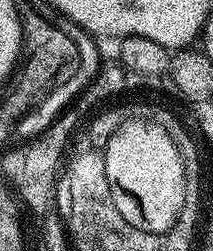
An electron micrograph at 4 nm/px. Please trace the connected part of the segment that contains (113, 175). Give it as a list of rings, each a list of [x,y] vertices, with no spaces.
[[[132,117],[111,136],[105,150],[110,198],[120,216],[144,232],[168,232],[176,224],[186,196],[184,164],[171,137],[158,124]]]

